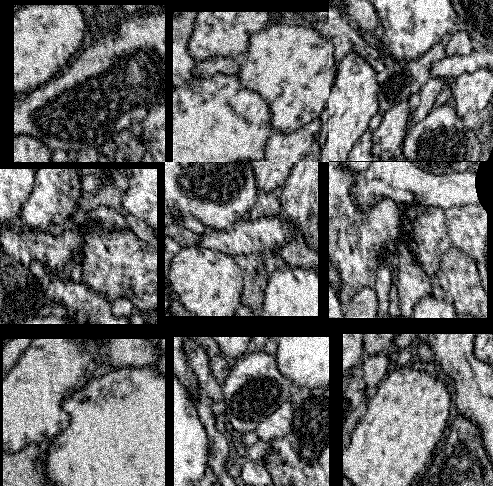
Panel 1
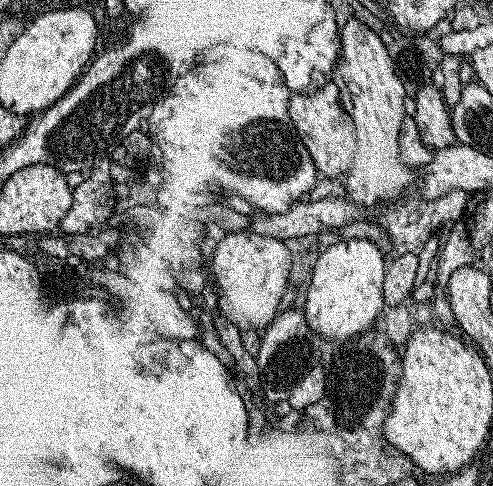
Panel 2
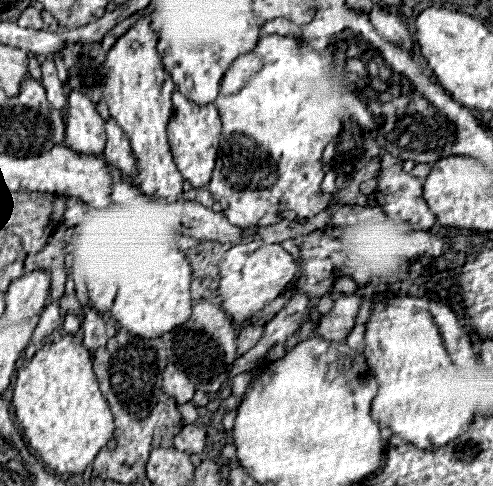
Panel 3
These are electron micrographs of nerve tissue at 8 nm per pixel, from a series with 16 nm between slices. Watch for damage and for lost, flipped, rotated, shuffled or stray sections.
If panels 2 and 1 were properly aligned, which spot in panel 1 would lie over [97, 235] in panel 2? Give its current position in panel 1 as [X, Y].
[61, 236]

